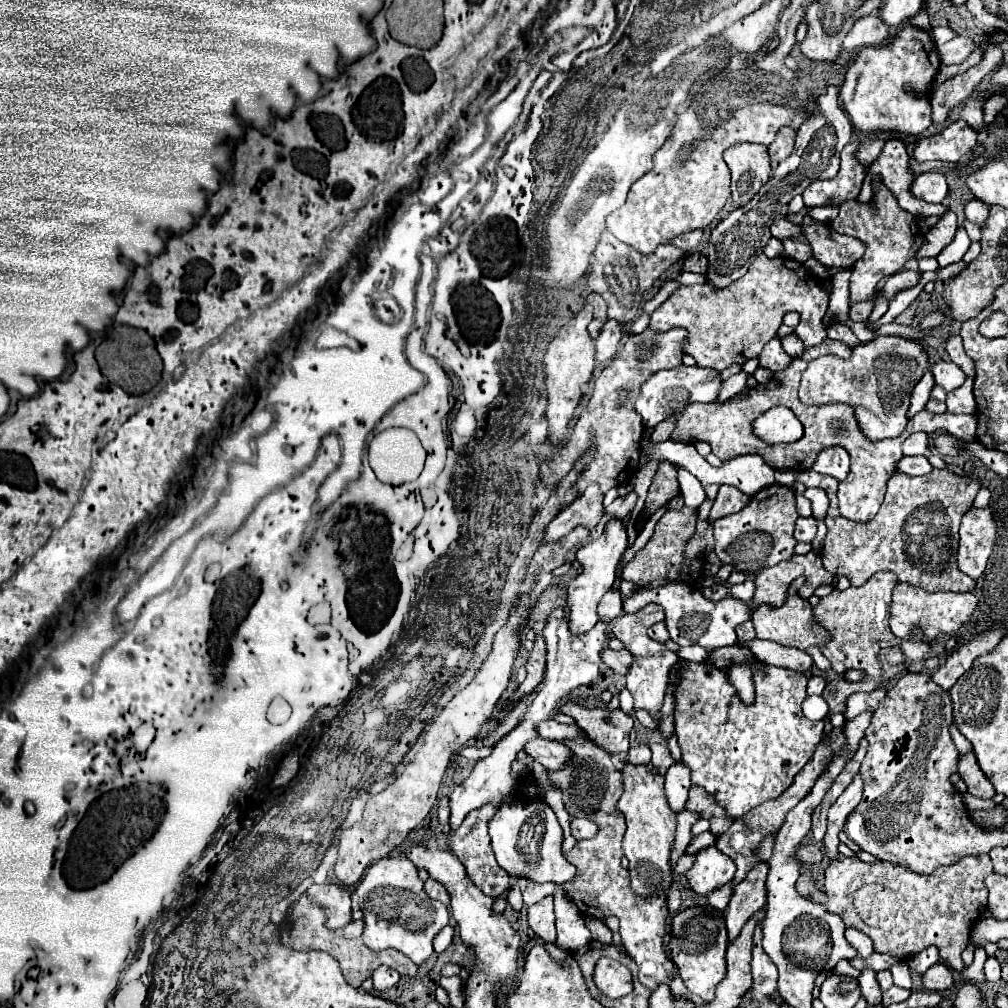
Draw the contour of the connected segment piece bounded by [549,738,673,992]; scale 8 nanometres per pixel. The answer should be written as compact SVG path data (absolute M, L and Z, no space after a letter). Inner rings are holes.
M567 740L573 750L573 760L559 772L549 772L551 780L563 790L563 802L571 816L589 818L599 824L599 834L591 840L581 840L575 844L565 858L577 868L577 874L563 884L565 894L577 904L579 912L585 916L617 916L621 922L621 938L627 954L639 966L639 982L651 992L659 984L671 984L671 972L667 970L665 952L665 926L667 926L667 902L659 894L651 900L635 896L629 886L629 870L621 866L621 840L625 832L623 814L615 808L619 796L623 794L623 774L615 768L611 756L591 740Z

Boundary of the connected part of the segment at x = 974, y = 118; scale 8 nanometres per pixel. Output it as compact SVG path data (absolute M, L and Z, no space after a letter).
M969 98L967 104L965 104L965 108L961 110L961 118L963 118L969 126L973 126L975 130L985 130L985 128L987 128L987 126L983 124L983 104L981 104L981 100Z

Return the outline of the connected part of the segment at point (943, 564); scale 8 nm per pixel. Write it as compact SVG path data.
M811 470L799 472L797 482L803 482L807 488L819 486L827 490L831 498L831 506L827 510L827 538L821 552L823 566L827 572L831 572L835 578L845 576L849 578L851 586L863 586L879 570L895 572L899 582L907 582L911 586L923 588L927 592L971 592L977 584L975 578L963 574L957 568L957 548L959 548L959 522L961 516L973 506L973 500L981 488L981 482L971 478L969 474L955 474L951 470L933 470L929 476L907 476L903 472L893 472L893 476L887 482L885 500L877 512L877 516L869 522L853 522L839 514L837 510L837 486L839 480L833 476L823 476Z

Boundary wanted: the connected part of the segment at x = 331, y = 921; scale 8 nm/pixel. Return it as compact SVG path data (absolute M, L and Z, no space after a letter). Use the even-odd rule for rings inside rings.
M323 884L323 886L309 886L307 896L315 900L327 916L327 928L343 928L351 922L351 896L347 890L339 888L337 884Z

